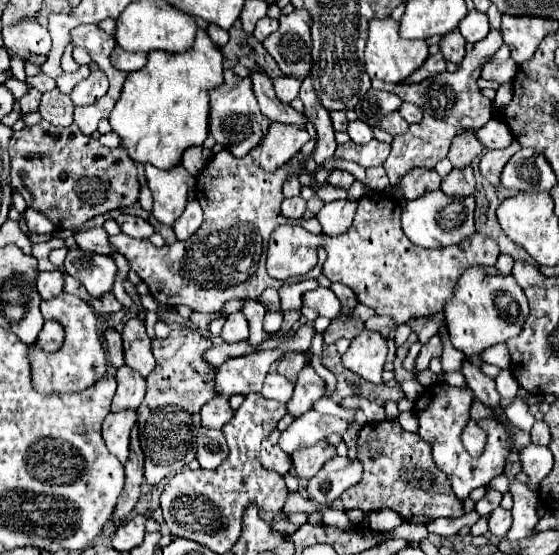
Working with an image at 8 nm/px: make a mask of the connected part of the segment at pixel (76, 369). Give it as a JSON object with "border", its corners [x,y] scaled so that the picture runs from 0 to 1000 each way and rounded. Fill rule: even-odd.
{"border":[[[106,530],[91,541],[73,544],[73,566],[81,577],[98,577],[113,587],[116,609],[113,623],[102,634],[77,634],[70,616],[63,613],[52,620],[52,656],[55,656],[55,692],[73,710],[120,710],[120,706],[145,706],[163,699],[191,674],[188,634],[181,613],[174,605],[174,573],[145,537],[131,530]]]}

